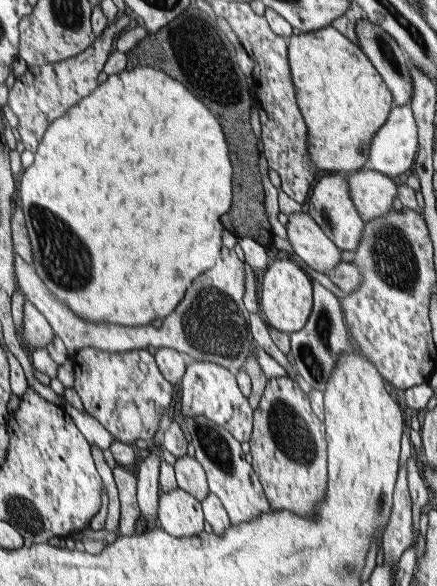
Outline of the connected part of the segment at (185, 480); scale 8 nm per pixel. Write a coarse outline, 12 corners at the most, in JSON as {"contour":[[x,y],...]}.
{"contour":[[189,452],[175,458],[173,470],[181,490],[207,498],[209,486],[203,468]]}

